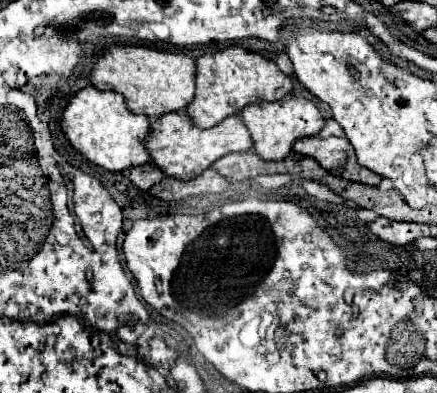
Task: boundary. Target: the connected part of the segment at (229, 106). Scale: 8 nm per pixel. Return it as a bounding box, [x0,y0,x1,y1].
[187,46,291,128]

